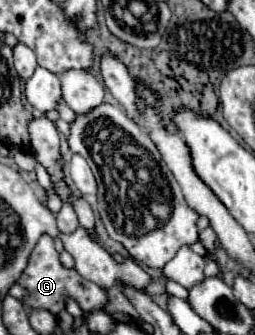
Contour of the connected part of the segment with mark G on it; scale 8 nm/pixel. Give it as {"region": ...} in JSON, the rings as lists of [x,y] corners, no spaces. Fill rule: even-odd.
{"region":[[[42,235],[34,247],[34,251],[30,253],[28,259],[28,267],[22,271],[18,285],[26,289],[26,297],[22,299],[28,307],[32,309],[46,309],[54,315],[58,315],[64,309],[64,301],[68,297],[76,299],[78,305],[82,307],[82,311],[94,311],[94,309],[104,309],[108,305],[108,297],[106,291],[102,287],[98,287],[96,283],[80,277],[76,273],[76,269],[66,269],[60,259],[58,259],[58,251],[54,249],[54,241],[50,235]]]}

